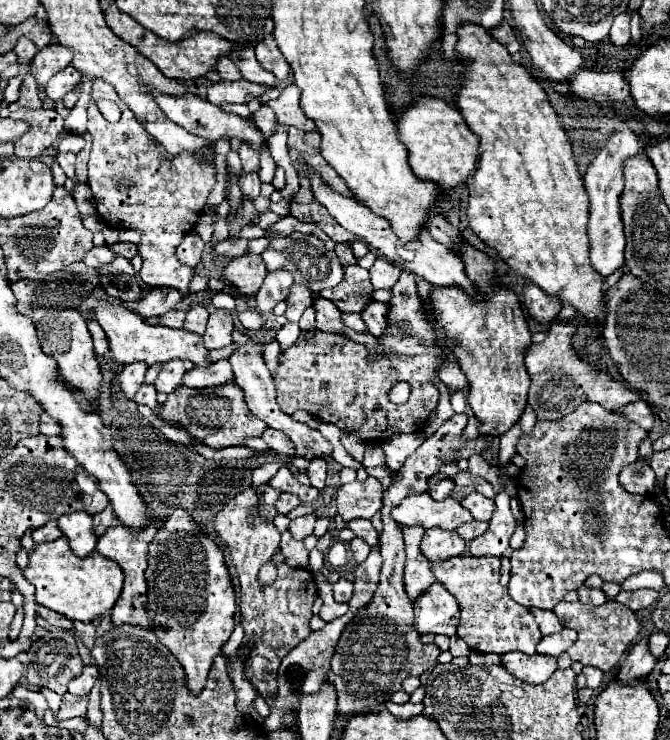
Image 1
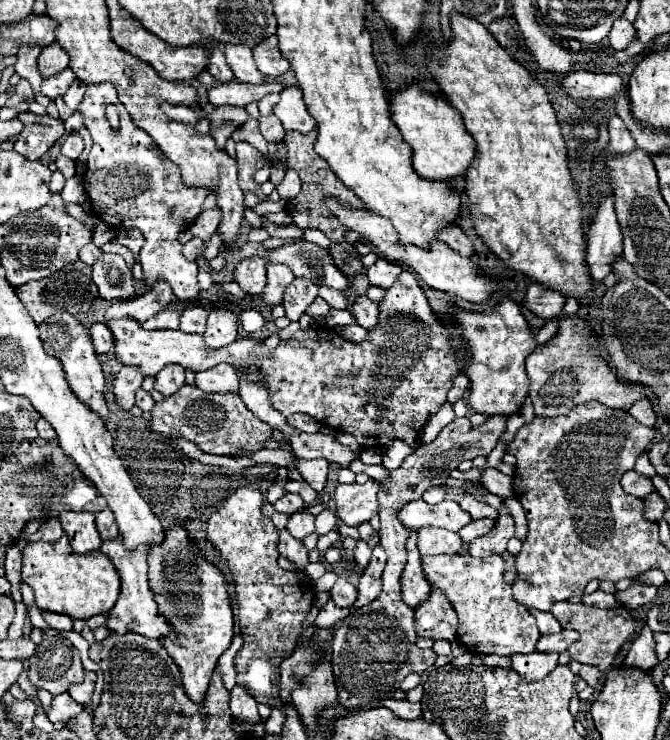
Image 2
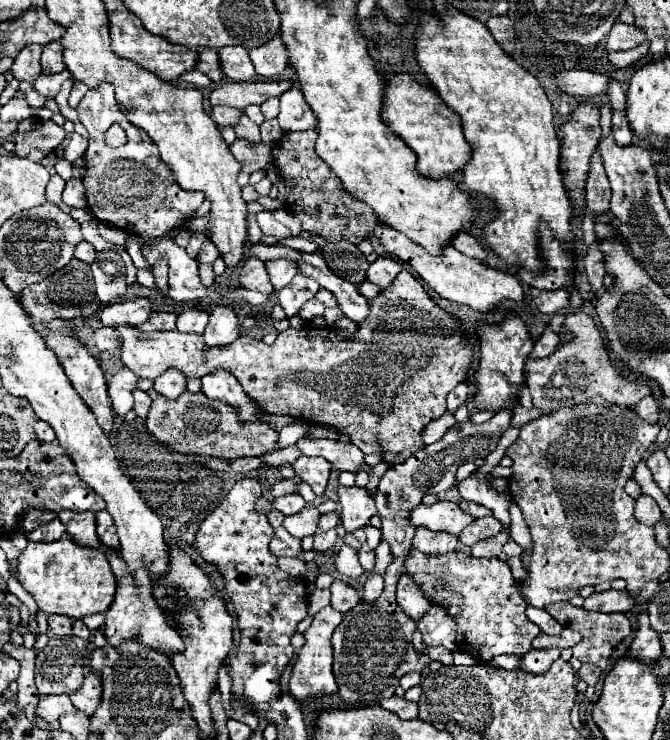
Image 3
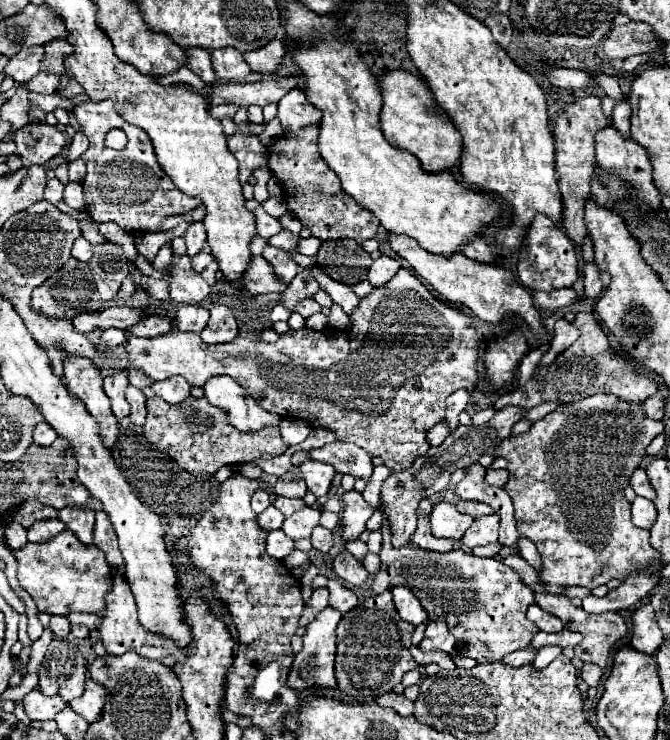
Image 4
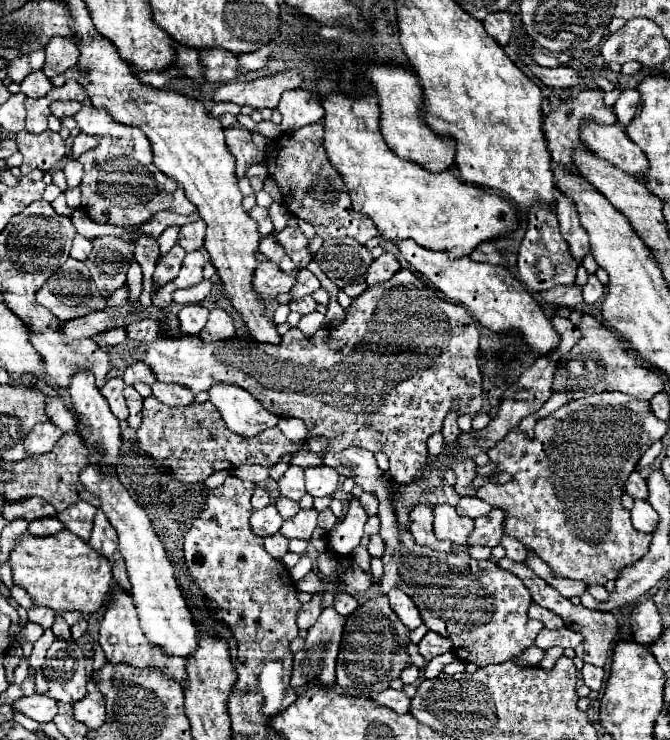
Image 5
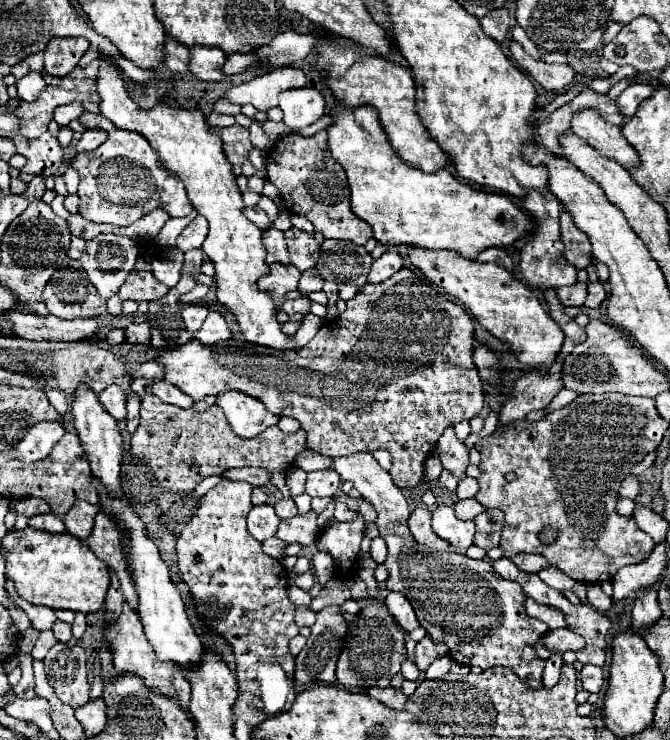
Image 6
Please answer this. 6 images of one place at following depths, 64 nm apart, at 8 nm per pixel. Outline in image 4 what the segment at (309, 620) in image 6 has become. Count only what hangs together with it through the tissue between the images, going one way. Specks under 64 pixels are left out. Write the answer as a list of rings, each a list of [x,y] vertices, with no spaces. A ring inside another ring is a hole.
[[[318,588],[318,590],[314,590],[312,596],[310,596],[310,600],[306,602],[304,612],[302,612],[300,626],[310,624],[310,622],[318,616],[318,612],[322,612],[326,606],[328,606],[328,590],[326,590],[326,588]]]

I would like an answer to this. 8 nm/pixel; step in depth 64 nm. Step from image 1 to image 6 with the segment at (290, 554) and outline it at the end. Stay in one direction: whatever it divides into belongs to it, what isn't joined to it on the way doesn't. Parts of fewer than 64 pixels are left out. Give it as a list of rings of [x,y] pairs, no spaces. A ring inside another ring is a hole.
[[[276,536],[266,538],[266,540],[262,542],[262,548],[264,548],[264,552],[266,552],[268,556],[272,556],[272,558],[282,558],[282,556],[284,556],[284,542],[282,542],[280,538],[276,538]]]

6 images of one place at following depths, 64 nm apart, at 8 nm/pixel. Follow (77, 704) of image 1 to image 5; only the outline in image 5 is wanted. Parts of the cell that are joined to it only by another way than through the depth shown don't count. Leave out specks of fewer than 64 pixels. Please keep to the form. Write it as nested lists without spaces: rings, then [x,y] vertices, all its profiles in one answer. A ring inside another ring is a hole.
[[[42,694],[20,698],[12,704],[12,712],[22,712],[24,716],[28,716],[40,724],[50,722],[56,716],[56,710],[58,710],[56,700],[50,696],[42,696]]]

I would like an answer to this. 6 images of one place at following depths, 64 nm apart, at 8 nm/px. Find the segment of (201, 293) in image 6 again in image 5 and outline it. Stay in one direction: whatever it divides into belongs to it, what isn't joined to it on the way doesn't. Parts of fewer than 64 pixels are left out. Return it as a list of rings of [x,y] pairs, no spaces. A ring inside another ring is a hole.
[[[202,280],[200,284],[192,286],[192,288],[186,288],[186,290],[178,290],[178,304],[194,304],[194,302],[202,302],[208,294],[210,294],[210,280]]]

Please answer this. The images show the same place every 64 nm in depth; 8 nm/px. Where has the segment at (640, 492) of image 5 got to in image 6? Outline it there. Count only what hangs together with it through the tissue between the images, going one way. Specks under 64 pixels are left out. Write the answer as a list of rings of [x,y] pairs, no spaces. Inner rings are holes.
[[[628,474],[628,476],[622,480],[622,484],[620,484],[618,496],[620,496],[620,498],[630,498],[630,500],[634,500],[634,498],[638,496],[638,492],[640,492],[640,482],[638,482],[638,478],[632,476],[632,474]]]

